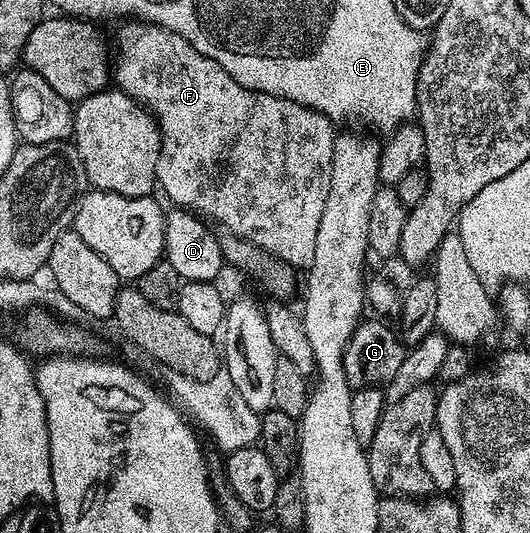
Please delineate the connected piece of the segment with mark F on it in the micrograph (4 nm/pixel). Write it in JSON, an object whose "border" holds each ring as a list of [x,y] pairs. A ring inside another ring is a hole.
{"border":[[[126,20],[118,30],[118,46],[116,42],[116,65],[112,70],[115,83],[127,94],[137,100],[141,106],[146,107],[158,122],[158,130],[162,133],[162,147],[158,153],[156,164],[156,182],[173,205],[178,208],[189,208],[199,215],[205,216],[211,223],[219,222],[227,226],[227,231],[233,232],[237,238],[248,240],[260,250],[282,259],[291,264],[308,264],[316,252],[316,228],[320,228],[320,216],[324,213],[324,200],[328,200],[328,184],[332,176],[332,148],[336,137],[335,123],[331,122],[325,114],[316,112],[311,106],[296,104],[292,100],[284,100],[280,96],[272,96],[264,92],[256,92],[236,84],[232,76],[216,60],[196,52],[184,36],[172,32],[163,26],[141,20]]]}

